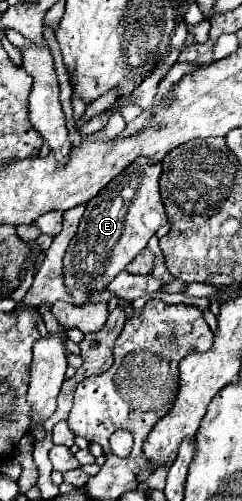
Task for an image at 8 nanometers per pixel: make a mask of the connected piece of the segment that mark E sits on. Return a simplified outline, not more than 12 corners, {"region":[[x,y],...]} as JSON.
{"region":[[130,163],[88,201],[64,255],[76,305],[168,223],[162,163]]}

